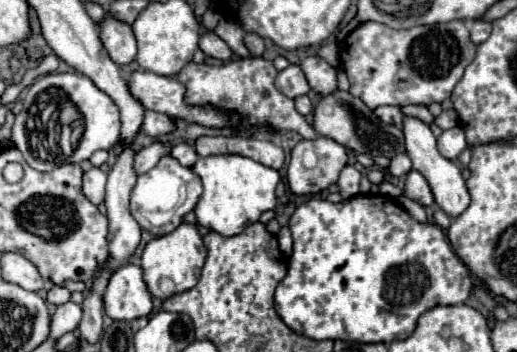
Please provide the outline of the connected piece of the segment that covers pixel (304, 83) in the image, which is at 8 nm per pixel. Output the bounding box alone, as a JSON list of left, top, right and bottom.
[276,64,310,98]

